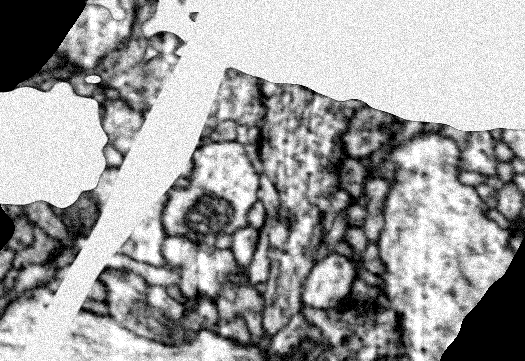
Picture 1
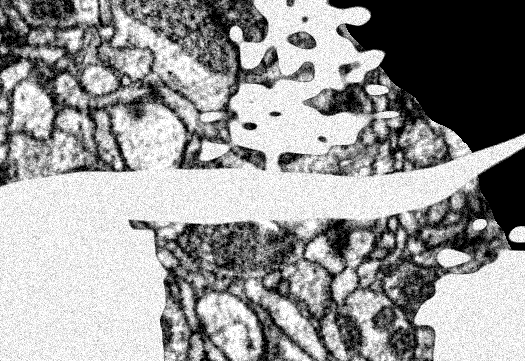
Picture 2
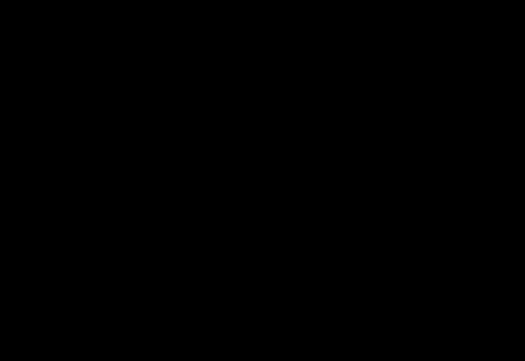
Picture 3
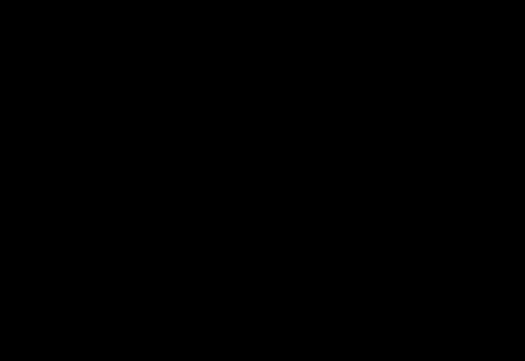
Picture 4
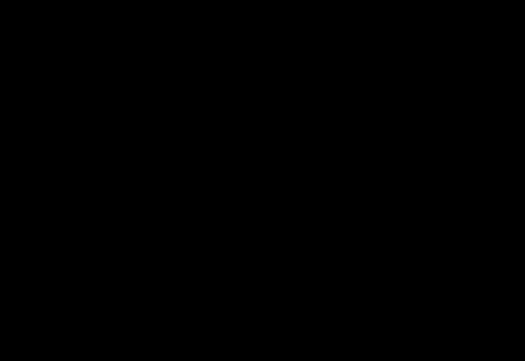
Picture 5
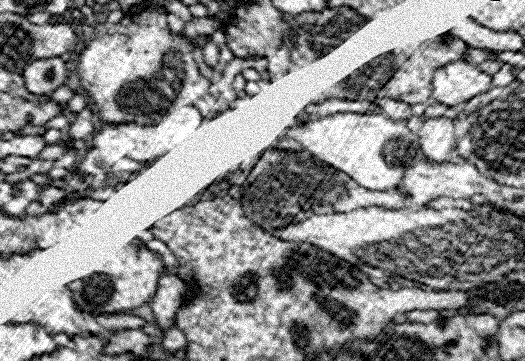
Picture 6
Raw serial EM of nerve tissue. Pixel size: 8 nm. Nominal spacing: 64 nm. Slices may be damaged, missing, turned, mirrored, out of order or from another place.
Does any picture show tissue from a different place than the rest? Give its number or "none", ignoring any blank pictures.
1

